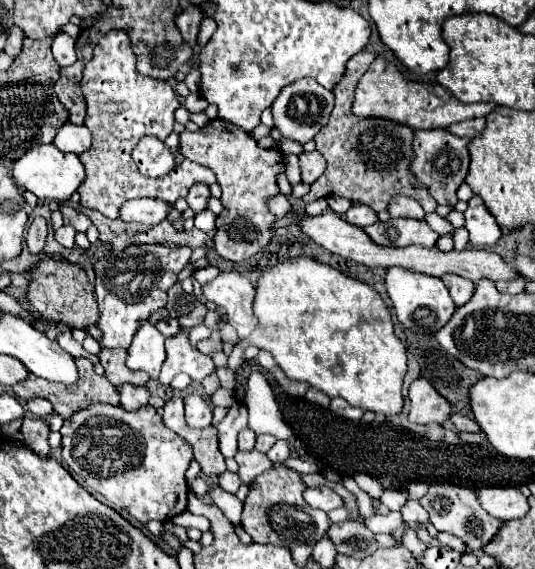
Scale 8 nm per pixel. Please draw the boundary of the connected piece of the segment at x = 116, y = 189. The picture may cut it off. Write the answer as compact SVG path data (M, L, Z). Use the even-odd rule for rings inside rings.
M110 30L94 48L94 56L92 60L86 64L84 68L84 78L82 78L82 92L86 96L86 104L88 104L88 112L84 118L84 126L92 132L92 148L88 152L84 152L80 156L80 162L86 168L86 178L78 188L80 194L80 204L84 208L90 210L98 210L100 214L104 214L106 218L118 218L118 210L126 200L132 198L160 198L168 204L174 204L178 198L184 198L188 194L188 190L202 182L202 184L214 184L216 182L216 174L212 170L202 170L202 166L198 164L182 164L180 168L176 168L174 172L170 172L168 176L164 176L162 180L154 180L154 178L146 178L138 172L134 160L132 160L132 148L138 144L138 140L142 136L156 136L158 140L164 142L164 138L168 138L168 134L172 132L174 126L174 110L180 106L178 102L178 94L174 90L174 82L168 80L156 80L156 78L148 78L148 76L140 76L136 72L136 54L130 48L130 40L126 34L122 34L122 30Z

